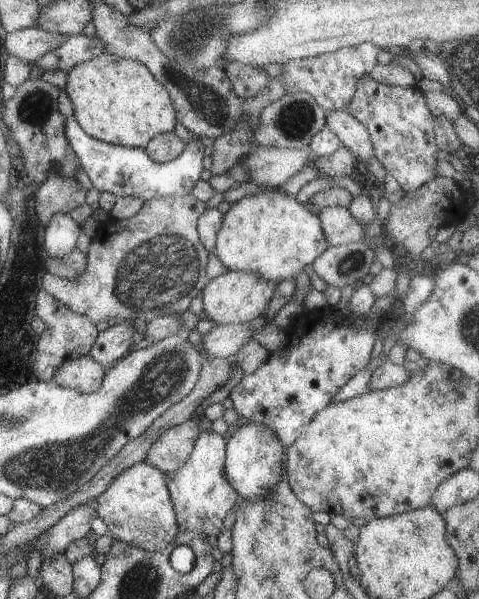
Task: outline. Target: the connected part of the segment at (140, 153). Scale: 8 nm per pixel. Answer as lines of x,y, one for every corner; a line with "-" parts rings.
73,117
65,120
64,136
76,153
81,169
91,182
91,187
100,193
103,190
112,192
116,199
120,196
137,196
147,201
152,197
182,196
188,194
196,181
201,179
203,147
196,140
190,140
185,144
183,151
174,160
155,163
150,160
143,148
123,147
93,139
80,128

